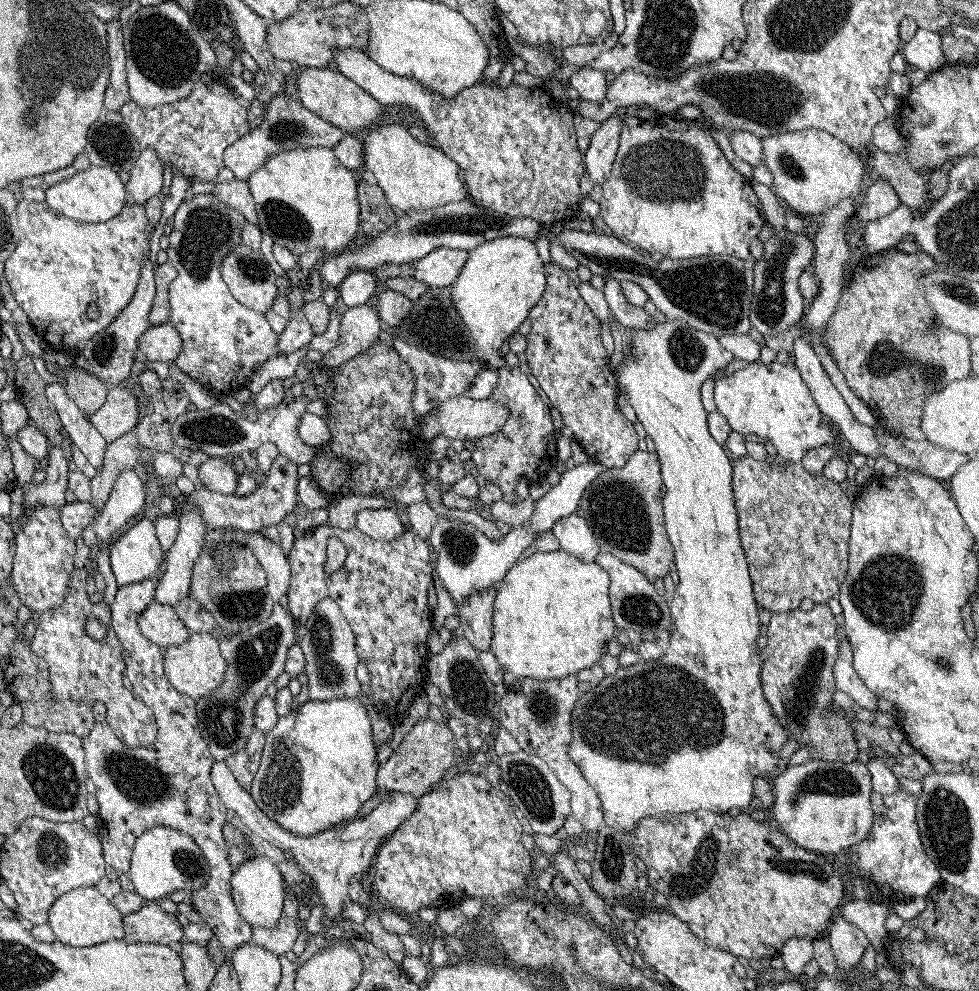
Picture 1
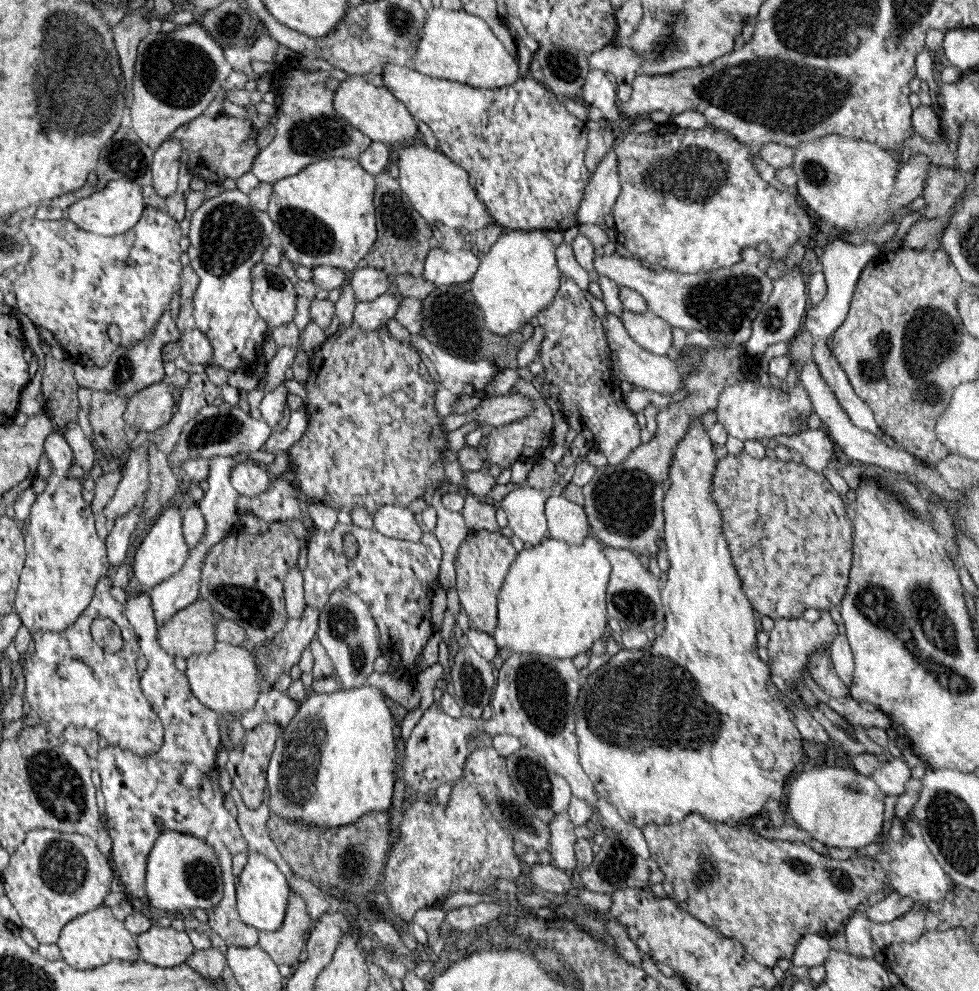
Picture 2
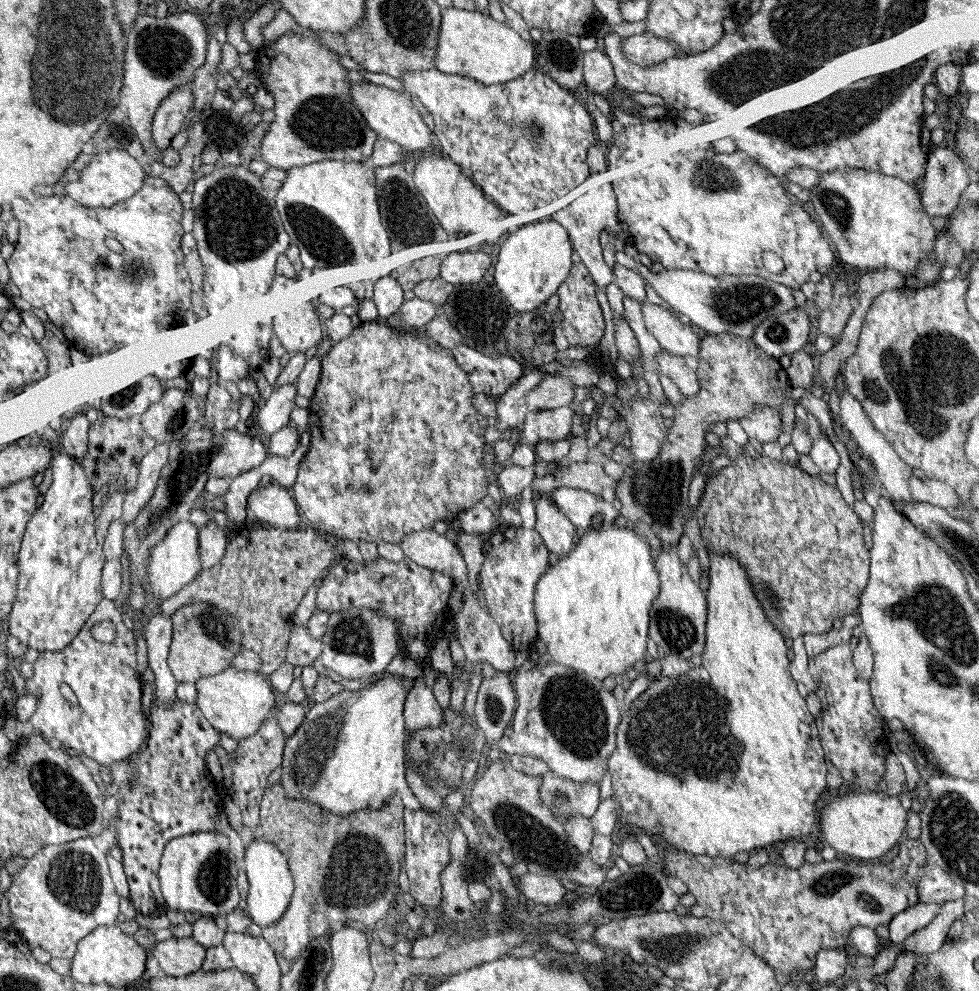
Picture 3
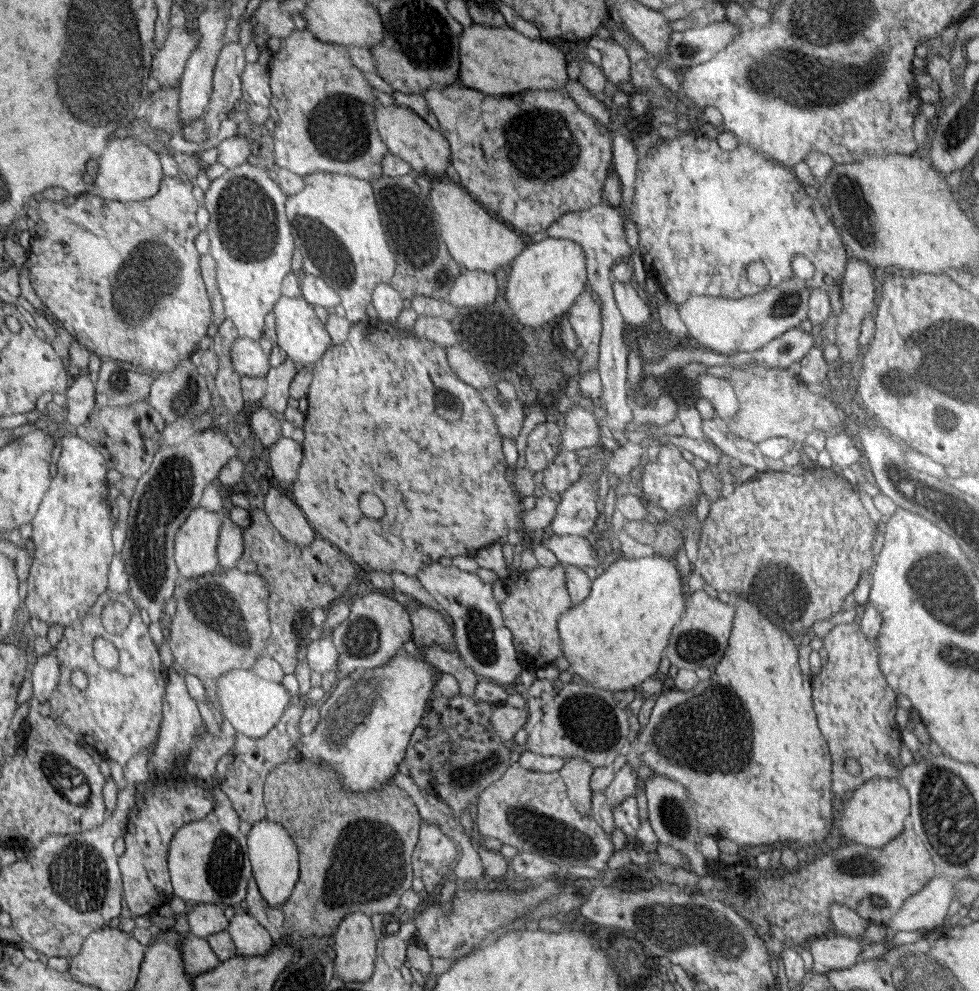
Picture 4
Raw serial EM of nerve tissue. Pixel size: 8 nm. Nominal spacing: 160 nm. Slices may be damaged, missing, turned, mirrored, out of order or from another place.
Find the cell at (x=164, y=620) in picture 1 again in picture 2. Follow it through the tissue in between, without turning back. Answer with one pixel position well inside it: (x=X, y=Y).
(x=192, y=630)

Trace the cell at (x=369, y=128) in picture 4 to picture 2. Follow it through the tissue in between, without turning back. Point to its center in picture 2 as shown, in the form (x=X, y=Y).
(x=308, y=132)

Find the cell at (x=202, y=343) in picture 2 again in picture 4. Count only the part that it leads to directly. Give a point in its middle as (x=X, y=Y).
(x=249, y=358)

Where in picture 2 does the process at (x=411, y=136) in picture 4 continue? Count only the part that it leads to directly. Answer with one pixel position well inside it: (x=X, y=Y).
(x=375, y=111)

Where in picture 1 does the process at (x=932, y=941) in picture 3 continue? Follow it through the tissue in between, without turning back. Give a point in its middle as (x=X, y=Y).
(x=849, y=943)

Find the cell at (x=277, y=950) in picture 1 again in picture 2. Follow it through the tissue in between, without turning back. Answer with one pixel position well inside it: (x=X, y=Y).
(x=285, y=946)

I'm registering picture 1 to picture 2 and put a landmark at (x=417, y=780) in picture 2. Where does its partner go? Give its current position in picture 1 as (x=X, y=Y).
(x=420, y=779)

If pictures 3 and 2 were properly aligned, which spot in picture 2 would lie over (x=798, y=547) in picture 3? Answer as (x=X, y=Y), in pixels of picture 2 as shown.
(x=781, y=538)

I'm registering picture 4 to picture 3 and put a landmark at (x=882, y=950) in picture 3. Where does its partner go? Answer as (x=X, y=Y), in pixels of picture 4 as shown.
(x=867, y=940)

